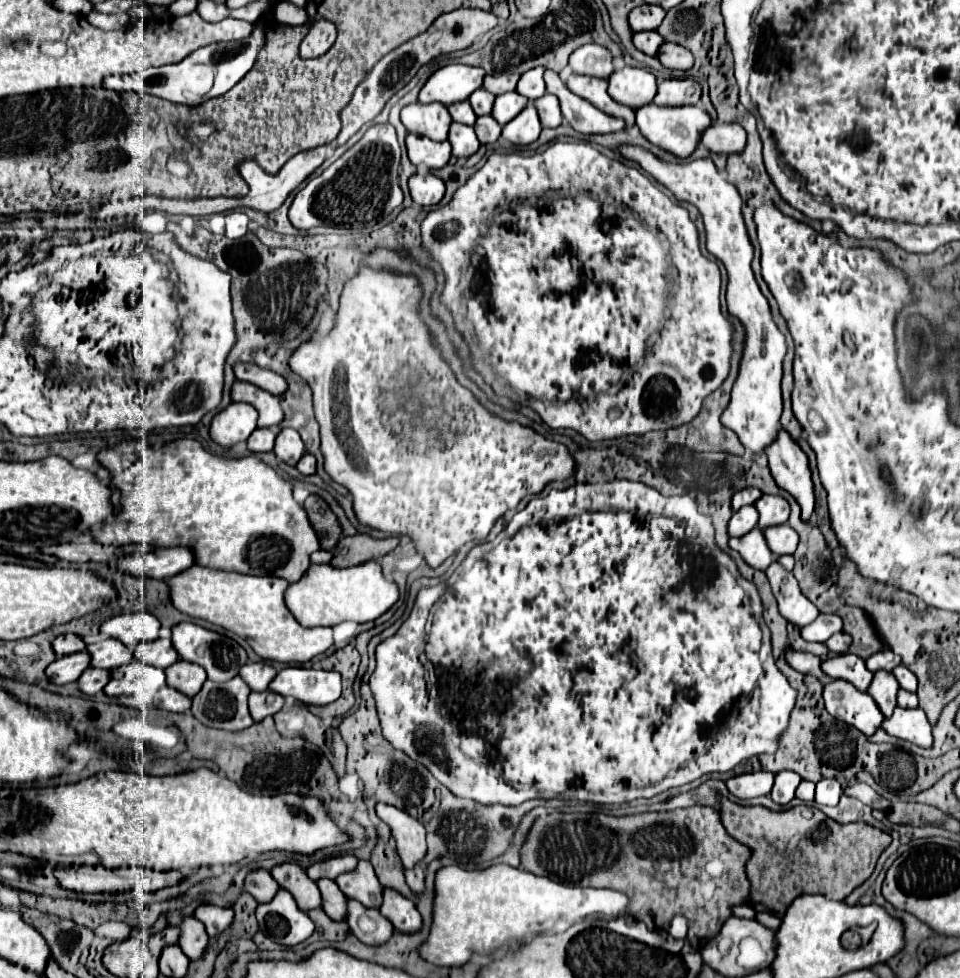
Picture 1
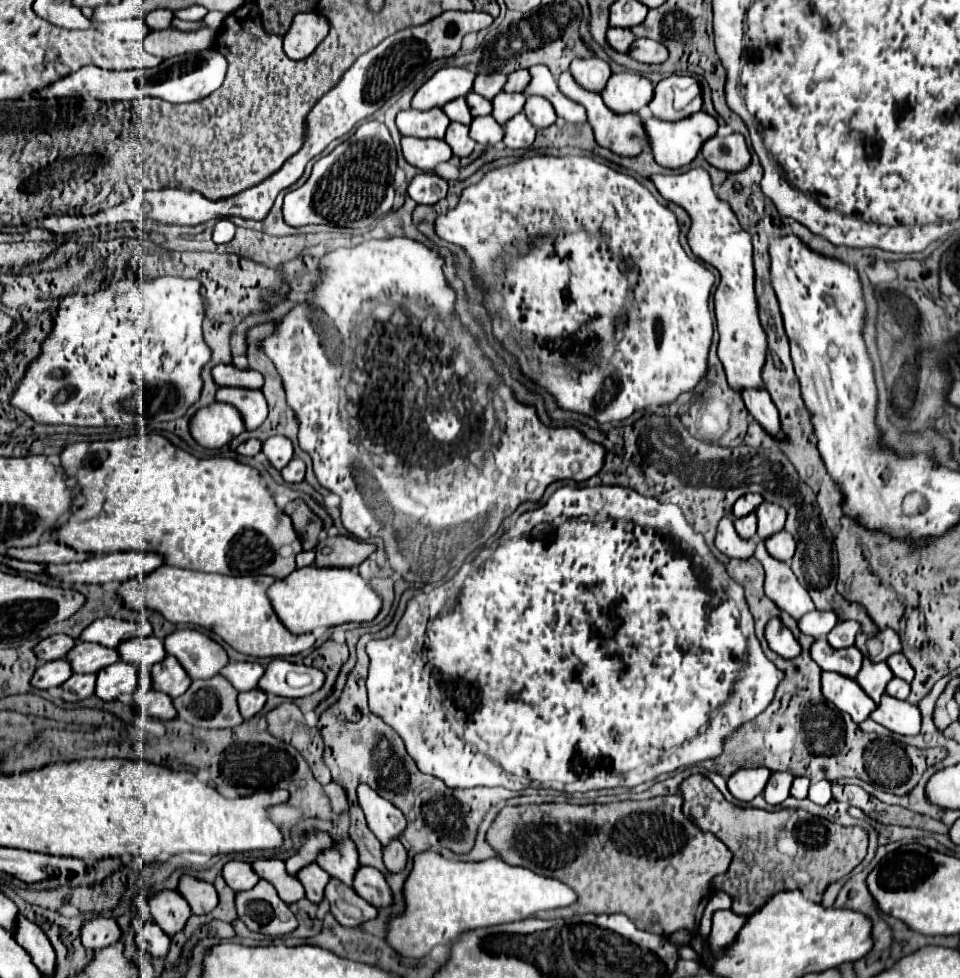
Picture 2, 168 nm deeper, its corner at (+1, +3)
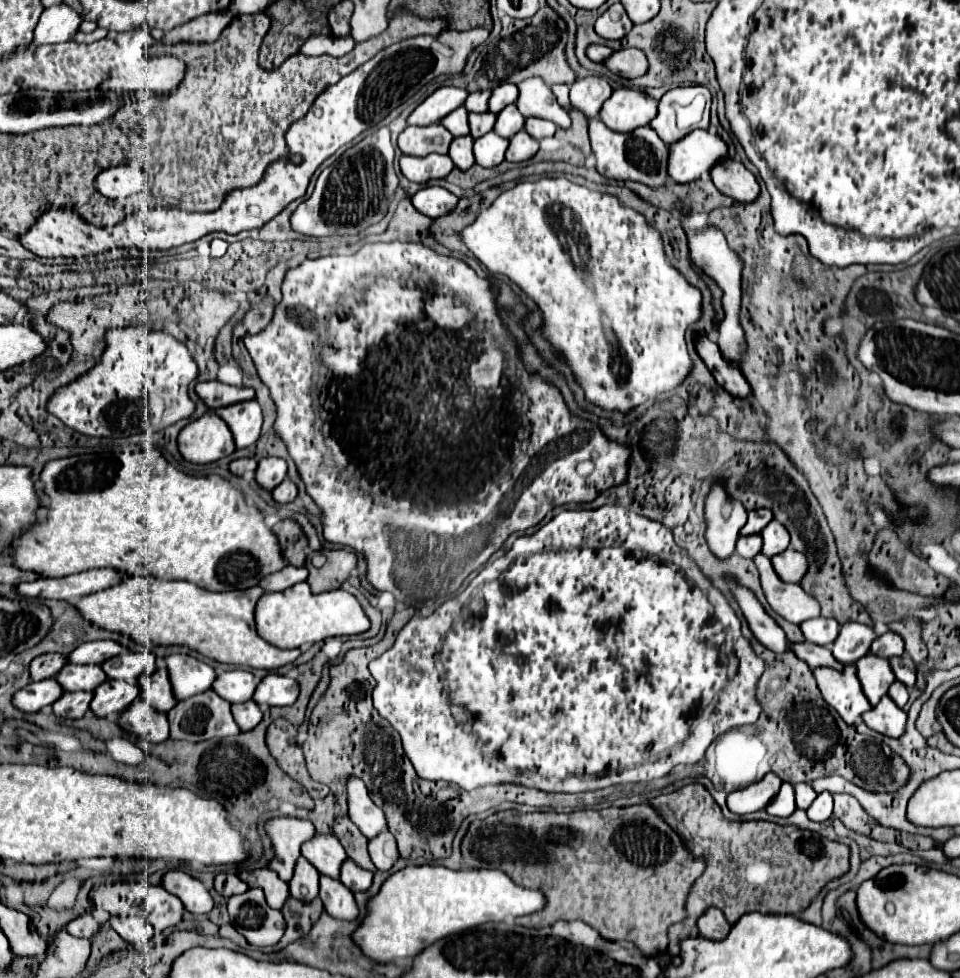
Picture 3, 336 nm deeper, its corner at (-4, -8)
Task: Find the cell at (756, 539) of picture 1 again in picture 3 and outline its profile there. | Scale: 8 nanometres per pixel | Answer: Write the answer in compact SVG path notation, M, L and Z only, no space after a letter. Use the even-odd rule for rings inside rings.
M722 481L710 487L704 501L706 541L716 557L728 557L734 553L740 529L746 523L746 509L740 501L734 501Z

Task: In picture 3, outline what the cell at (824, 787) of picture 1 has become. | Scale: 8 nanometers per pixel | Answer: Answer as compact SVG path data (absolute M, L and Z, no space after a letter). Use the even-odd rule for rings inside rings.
M826 791L820 793L820 795L814 799L814 803L810 805L810 809L806 811L806 815L808 815L808 819L818 821L818 823L828 821L828 819L832 817L832 795L826 793Z

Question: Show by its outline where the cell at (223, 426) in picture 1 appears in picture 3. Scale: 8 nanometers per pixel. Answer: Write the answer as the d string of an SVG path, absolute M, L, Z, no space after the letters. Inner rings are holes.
M204 413L178 433L180 455L196 465L218 461L234 453L234 439L224 421L214 413Z

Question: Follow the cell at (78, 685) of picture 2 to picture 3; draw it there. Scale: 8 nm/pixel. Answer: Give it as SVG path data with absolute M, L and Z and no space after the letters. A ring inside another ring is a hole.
M78 691L78 693L64 693L58 701L52 703L52 711L56 717L66 717L66 719L80 719L92 701L92 693Z

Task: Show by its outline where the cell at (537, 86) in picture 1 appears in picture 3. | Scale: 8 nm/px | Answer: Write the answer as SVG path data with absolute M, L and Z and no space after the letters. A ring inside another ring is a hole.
M504 83L500 87L496 87L490 95L490 111L492 113L498 113L502 111L506 105L514 103L518 97L518 87L516 85L510 85L510 83Z

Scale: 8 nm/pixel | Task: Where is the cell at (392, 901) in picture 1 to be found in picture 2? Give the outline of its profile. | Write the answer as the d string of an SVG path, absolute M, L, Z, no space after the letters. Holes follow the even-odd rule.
M369 866L359 868L357 874L355 874L353 888L355 888L355 892L361 898L365 898L375 908L389 908L389 906L393 906L391 888L389 888L385 876L379 870L373 870Z

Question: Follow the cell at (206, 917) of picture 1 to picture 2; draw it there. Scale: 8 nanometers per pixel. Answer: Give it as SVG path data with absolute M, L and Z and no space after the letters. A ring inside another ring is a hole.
M183 876L179 884L179 894L189 902L193 914L209 914L219 904L217 890L209 882L195 880L191 876Z

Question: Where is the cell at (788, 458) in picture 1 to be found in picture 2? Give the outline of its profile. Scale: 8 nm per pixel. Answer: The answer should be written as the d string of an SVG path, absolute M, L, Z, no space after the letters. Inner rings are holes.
M743 390L743 400L749 414L761 424L761 428L775 440L785 442L785 432L781 428L779 412L769 398L767 390Z

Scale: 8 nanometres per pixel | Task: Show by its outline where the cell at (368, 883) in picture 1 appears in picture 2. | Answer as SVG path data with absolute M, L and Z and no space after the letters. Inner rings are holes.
M351 840L337 842L335 848L327 850L325 854L319 854L317 864L325 872L329 872L331 878L341 880L349 888L353 888L353 874L357 874L357 868L361 868L355 844Z

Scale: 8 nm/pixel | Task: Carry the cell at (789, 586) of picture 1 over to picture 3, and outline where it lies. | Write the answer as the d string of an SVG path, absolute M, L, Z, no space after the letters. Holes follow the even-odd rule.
M758 553L754 557L754 563L760 571L760 583L762 583L766 601L780 617L784 617L786 621L796 623L796 625L806 619L820 617L818 601L814 601L814 597L808 595L800 585L784 583L776 575L776 571L766 555Z

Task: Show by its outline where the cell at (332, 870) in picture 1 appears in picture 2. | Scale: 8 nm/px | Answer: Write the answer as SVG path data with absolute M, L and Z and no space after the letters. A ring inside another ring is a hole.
M325 832L311 834L311 836L305 840L303 848L297 852L297 856L291 856L291 858L285 862L289 874L295 876L301 868L305 868L305 866L317 862L317 856L319 856L321 852L325 852L325 850L329 850L329 848L335 846L335 842L331 842L331 840L333 840L333 838L329 838Z

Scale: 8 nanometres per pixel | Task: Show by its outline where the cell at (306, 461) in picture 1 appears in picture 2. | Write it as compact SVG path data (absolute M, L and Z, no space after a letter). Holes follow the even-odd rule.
M293 458L283 470L281 470L281 474L283 474L283 480L285 482L301 482L303 478L305 478L305 462L301 460L301 458Z

